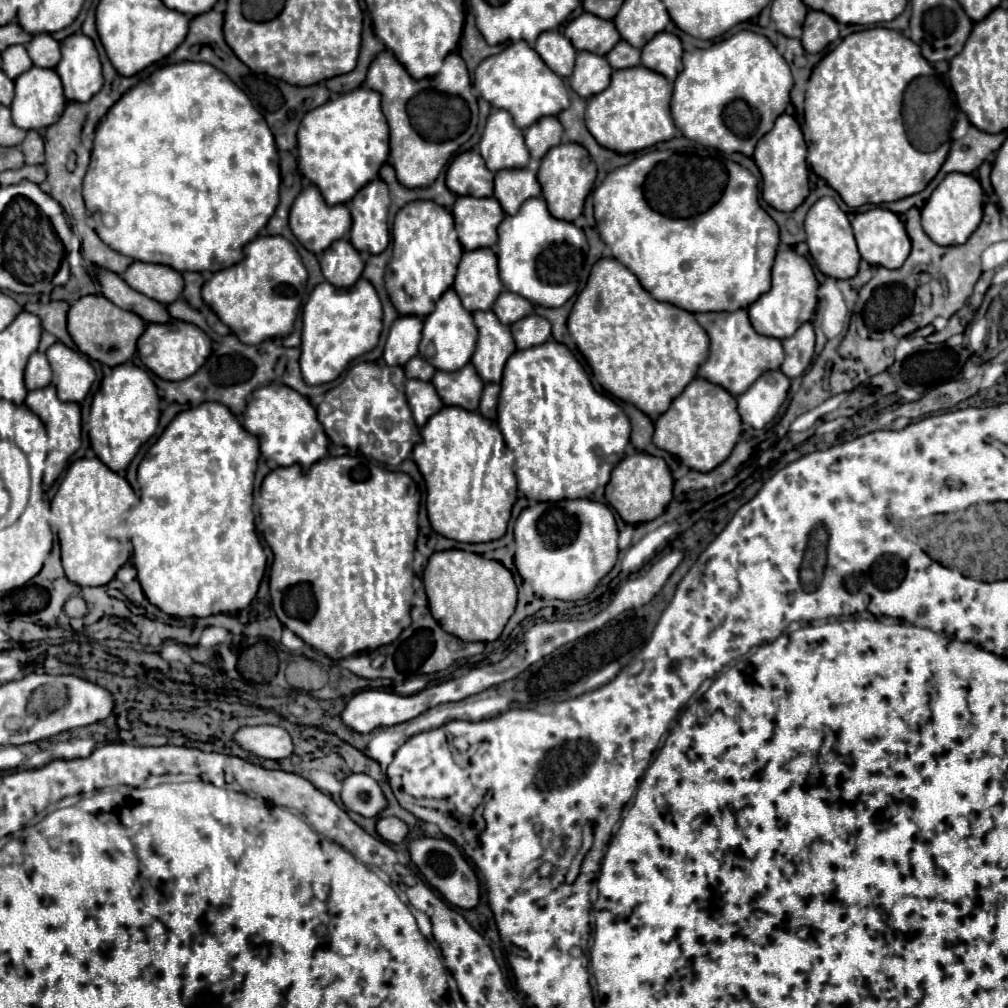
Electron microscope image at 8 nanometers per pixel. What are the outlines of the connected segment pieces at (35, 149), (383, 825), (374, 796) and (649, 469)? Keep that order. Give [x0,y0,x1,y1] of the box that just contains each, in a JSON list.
[[20,130,44,164],[376,818,408,844],[340,774,386,816],[606,452,674,524]]

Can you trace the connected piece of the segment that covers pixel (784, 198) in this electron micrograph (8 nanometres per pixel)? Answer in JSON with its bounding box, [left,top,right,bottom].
[754,114,810,212]

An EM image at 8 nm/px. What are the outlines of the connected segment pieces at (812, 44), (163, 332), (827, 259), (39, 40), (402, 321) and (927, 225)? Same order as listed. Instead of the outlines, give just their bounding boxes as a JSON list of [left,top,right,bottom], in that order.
[[802,10,838,54],[138,320,210,380],[804,196,860,280],[26,34,60,68],[384,316,422,366],[922,174,982,246]]

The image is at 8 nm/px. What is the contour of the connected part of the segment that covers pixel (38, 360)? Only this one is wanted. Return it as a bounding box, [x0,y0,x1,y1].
[24,352,52,390]

